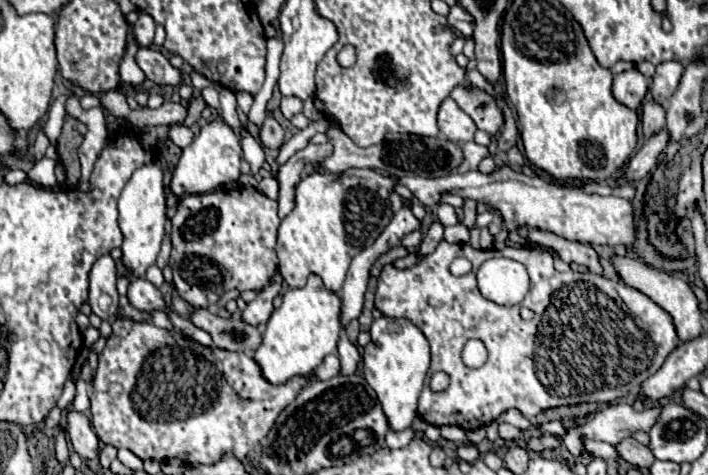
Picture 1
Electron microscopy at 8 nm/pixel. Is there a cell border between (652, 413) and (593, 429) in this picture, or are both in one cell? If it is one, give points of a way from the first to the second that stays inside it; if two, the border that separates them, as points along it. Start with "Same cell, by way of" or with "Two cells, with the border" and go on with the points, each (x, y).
Same cell, by way of (623, 426)

